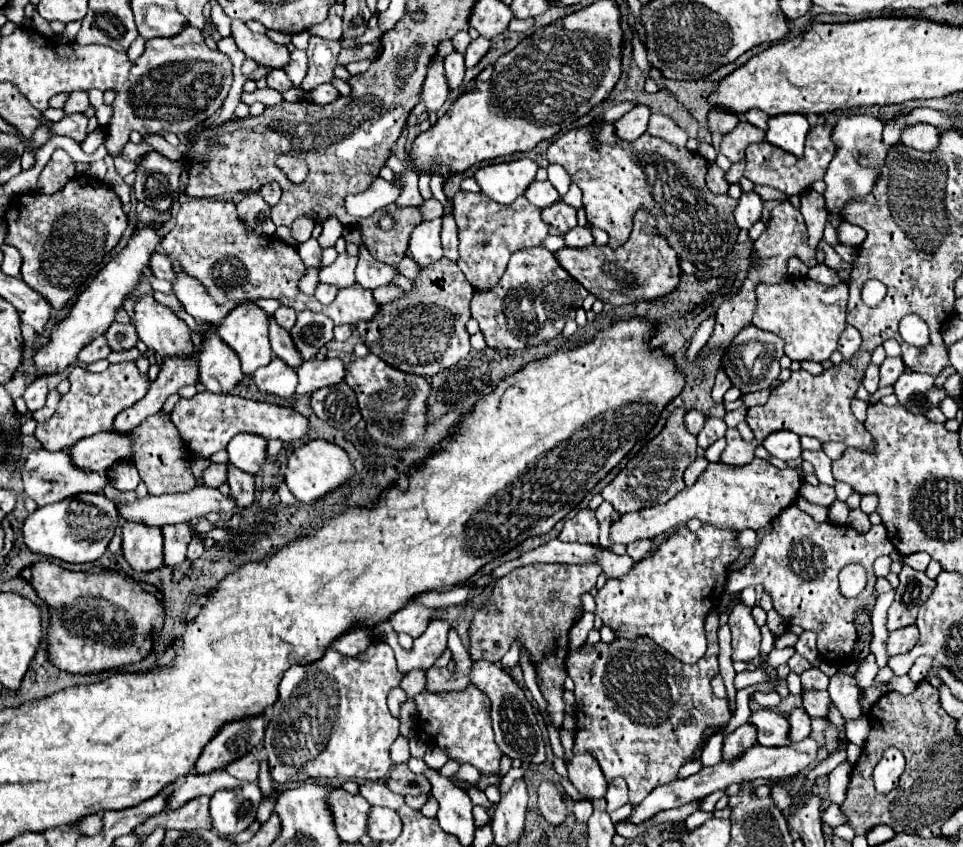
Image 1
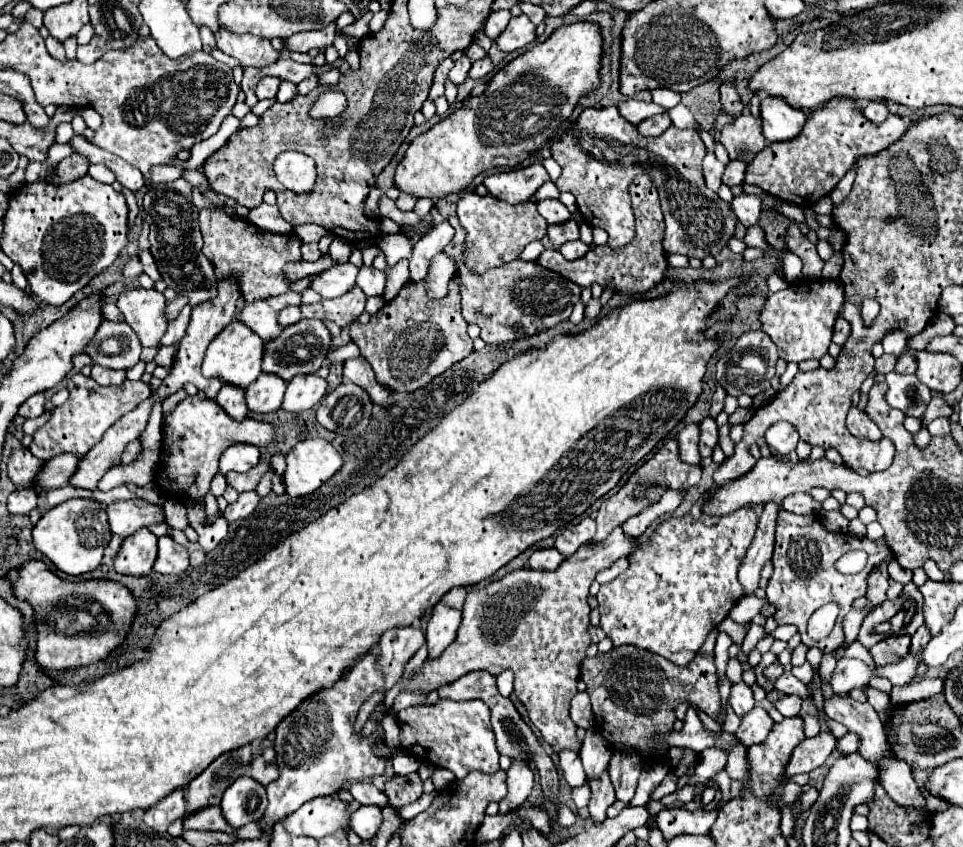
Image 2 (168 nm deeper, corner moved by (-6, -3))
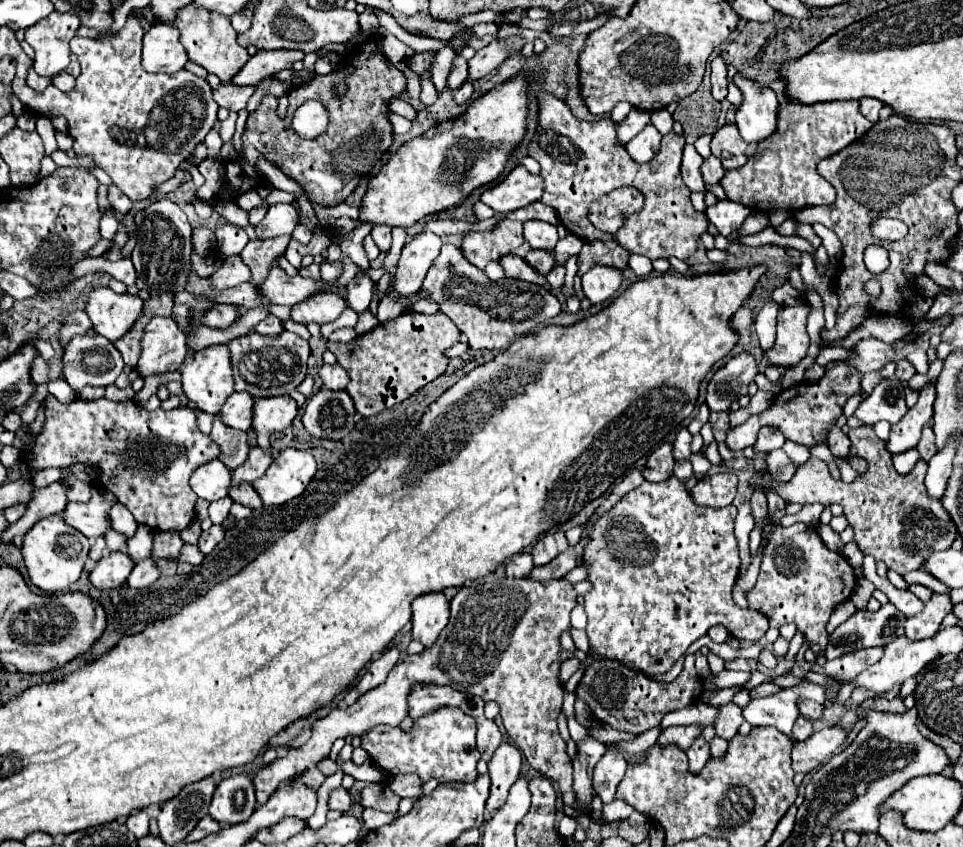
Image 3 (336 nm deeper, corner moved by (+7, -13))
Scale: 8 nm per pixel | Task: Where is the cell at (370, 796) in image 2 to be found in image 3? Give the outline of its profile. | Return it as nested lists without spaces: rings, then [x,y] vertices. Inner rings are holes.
[[[343,786],[335,788],[335,790],[329,794],[329,808],[331,808],[331,810],[347,812],[349,806],[351,806],[351,796],[349,796],[349,792],[347,792]]]

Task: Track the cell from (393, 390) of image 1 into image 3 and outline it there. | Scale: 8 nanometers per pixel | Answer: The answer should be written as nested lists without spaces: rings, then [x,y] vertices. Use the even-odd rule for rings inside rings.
[[[321,364],[319,376],[329,390],[345,390],[345,386],[349,384],[349,376],[339,364],[333,364],[333,366],[331,364]]]

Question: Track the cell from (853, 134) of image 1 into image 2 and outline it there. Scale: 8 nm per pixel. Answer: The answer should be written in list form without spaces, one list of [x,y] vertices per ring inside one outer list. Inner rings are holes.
[[[870,102],[862,112],[872,124],[882,124],[888,118],[888,108],[884,102]]]

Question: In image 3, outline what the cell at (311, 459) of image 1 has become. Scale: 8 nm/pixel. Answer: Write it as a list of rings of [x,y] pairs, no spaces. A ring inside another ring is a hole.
[[[287,448],[277,454],[265,476],[251,482],[265,506],[279,506],[299,496],[317,472],[315,458],[309,452]]]

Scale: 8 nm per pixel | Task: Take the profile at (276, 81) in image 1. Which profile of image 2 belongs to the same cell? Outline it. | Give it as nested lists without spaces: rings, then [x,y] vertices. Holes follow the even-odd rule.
[[[262,78],[256,86],[256,96],[262,98],[276,98],[276,92],[282,84],[282,78]]]

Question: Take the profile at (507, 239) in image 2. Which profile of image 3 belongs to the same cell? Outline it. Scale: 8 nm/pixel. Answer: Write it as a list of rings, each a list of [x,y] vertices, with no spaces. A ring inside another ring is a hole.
[[[501,220],[493,232],[467,232],[463,236],[461,250],[473,266],[483,270],[489,262],[517,250],[523,240],[525,238],[521,222]]]

